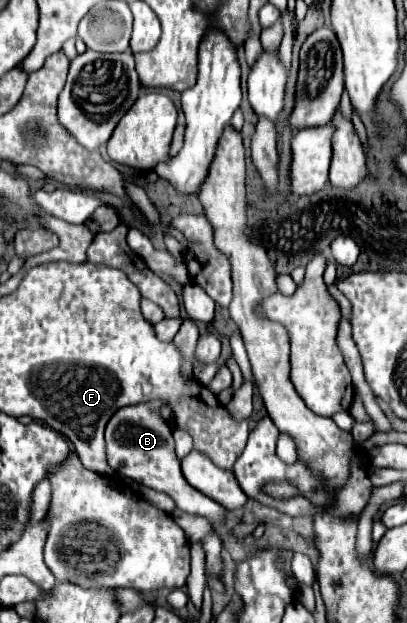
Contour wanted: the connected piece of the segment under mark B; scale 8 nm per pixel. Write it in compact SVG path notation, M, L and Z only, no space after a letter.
M156 401L140 403L140 405L132 405L132 407L122 407L120 411L116 411L116 415L112 415L112 419L106 425L108 465L118 475L130 477L154 491L162 491L162 493L170 495L180 511L200 515L210 523L212 533L208 533L202 539L202 547L206 551L206 563L210 565L210 571L218 577L220 567L222 567L222 559L220 559L222 537L218 533L218 527L226 523L226 509L220 503L216 503L214 499L210 499L204 493L200 493L198 489L194 489L190 483L186 483L186 479L180 471L180 463L174 453L172 431L168 427L168 423L158 417L158 413L156 413L158 407L162 407L162 403L156 403Z

